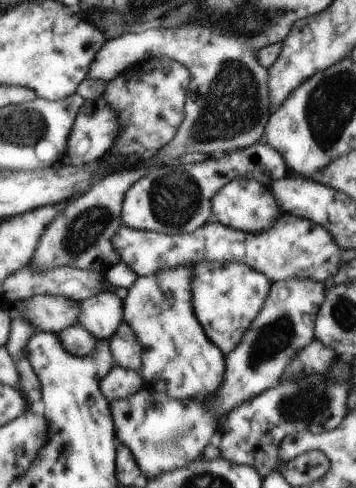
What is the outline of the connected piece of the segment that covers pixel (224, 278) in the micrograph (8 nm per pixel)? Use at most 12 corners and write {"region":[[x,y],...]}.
{"region":[[242,262],[194,267],[192,305],[232,354],[274,283]]}

